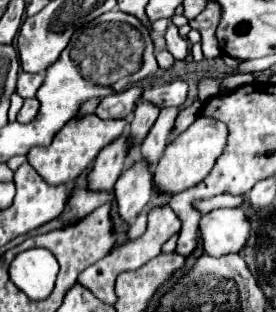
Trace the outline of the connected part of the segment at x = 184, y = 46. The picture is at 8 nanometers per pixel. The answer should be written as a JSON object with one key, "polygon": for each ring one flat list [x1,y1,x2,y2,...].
{"polygon":[[170,23,168,31,166,31,166,43,168,43,168,51,174,55,174,59,178,59,178,61,186,59,190,43,188,43,188,39,182,39,178,35,178,27,174,23]]}

